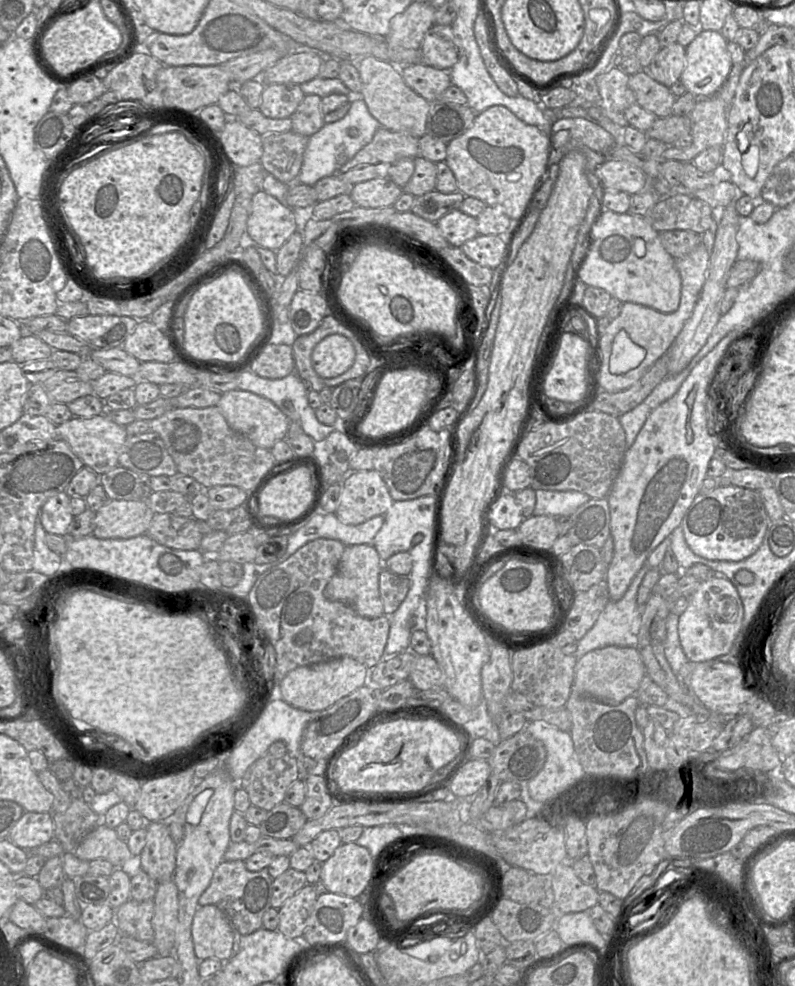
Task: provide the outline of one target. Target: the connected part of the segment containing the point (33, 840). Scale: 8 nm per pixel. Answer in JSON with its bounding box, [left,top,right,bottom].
[7,811,54,851]

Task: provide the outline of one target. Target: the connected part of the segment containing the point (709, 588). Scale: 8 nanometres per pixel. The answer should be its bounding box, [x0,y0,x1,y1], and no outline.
[678,575,744,663]

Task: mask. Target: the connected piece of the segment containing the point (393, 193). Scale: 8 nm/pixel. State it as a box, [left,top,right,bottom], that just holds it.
[349,177,402,209]

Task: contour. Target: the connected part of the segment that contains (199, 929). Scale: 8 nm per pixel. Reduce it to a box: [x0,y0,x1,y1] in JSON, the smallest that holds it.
[191,906,235,962]

